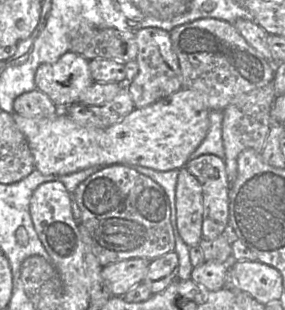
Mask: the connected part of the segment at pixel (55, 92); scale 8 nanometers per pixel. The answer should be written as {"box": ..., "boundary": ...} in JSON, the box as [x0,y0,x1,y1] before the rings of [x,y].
{"box":[35,52,95,107],"boundary":[[[67,52],[55,62],[42,64],[35,74],[36,89],[47,94],[58,107],[78,103],[82,92],[95,83],[89,63],[85,57]]]}

